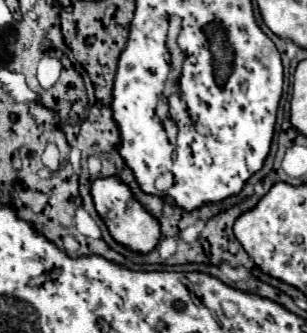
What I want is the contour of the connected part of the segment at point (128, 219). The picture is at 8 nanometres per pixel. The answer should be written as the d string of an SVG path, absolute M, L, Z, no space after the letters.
M102 177L96 179L92 183L92 197L96 203L96 211L98 215L106 221L110 235L118 241L124 243L126 247L140 251L140 253L148 253L156 247L158 239L160 239L160 223L156 217L150 217L150 213L146 213L146 209L142 207L142 203L138 203L132 197L132 191L128 185L122 185L122 181L118 181L118 177Z

